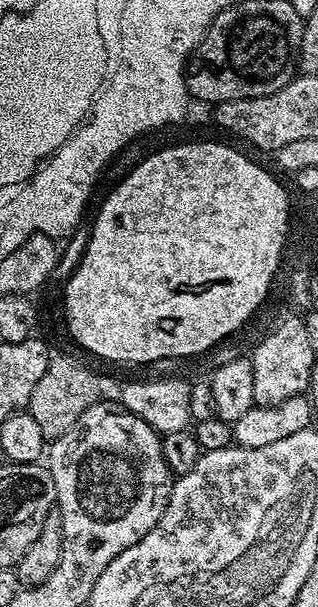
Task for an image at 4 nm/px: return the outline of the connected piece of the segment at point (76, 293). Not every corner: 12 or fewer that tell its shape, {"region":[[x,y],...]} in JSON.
{"region":[[219,141],[151,153],[65,285],[109,361],[195,357],[289,220]]}

